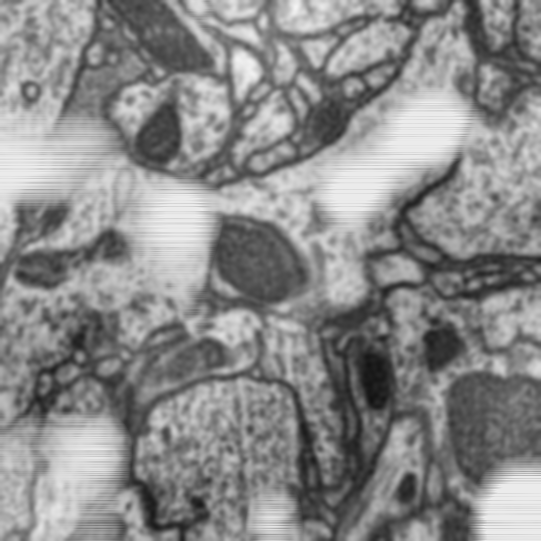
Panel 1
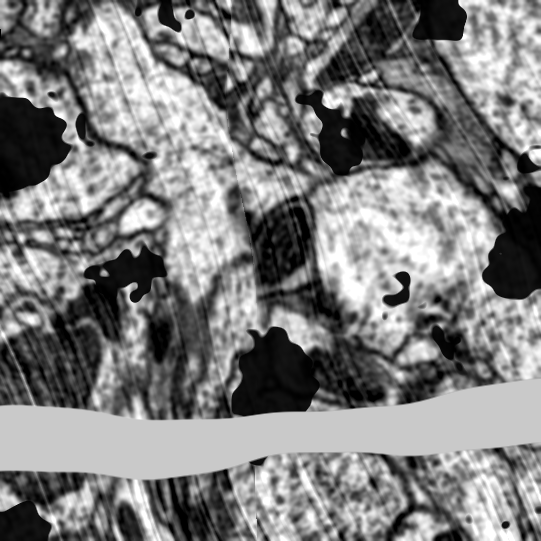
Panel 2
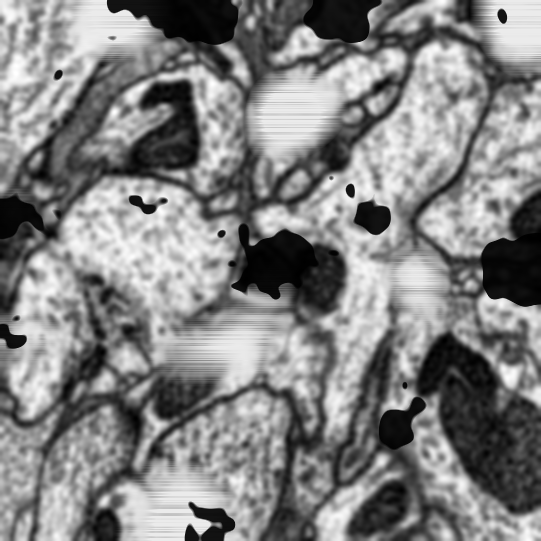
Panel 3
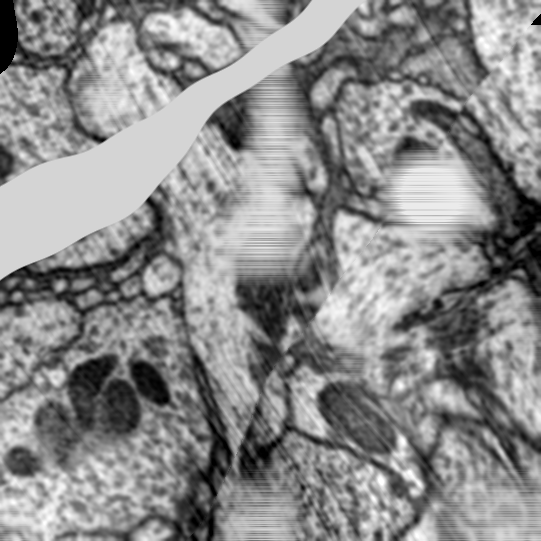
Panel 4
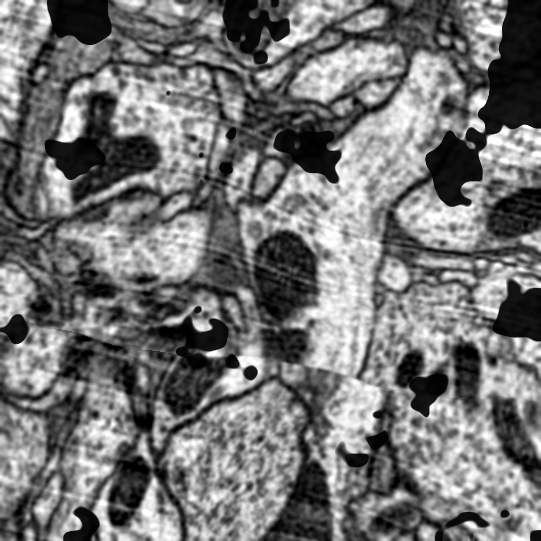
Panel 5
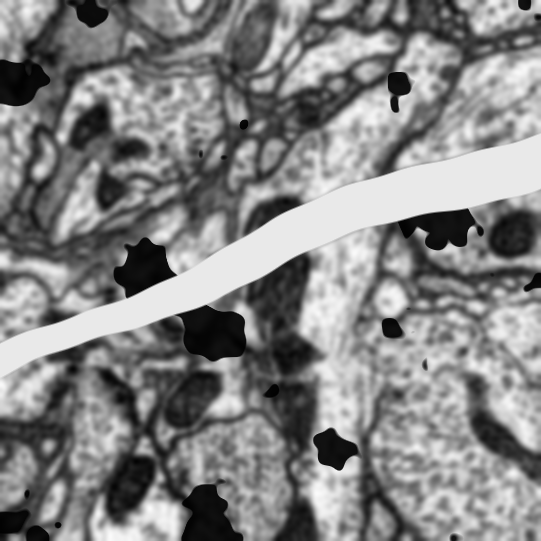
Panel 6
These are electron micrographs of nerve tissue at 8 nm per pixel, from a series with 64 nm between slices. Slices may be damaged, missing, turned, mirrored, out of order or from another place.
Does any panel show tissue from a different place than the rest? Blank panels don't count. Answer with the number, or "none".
none

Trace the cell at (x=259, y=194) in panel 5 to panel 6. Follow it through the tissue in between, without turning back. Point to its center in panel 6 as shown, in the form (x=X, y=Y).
(x=274, y=150)

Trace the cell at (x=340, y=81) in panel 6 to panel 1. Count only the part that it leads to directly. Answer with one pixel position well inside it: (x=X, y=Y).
(x=353, y=88)

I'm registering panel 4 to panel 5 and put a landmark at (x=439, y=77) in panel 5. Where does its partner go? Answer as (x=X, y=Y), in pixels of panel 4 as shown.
(x=105, y=55)

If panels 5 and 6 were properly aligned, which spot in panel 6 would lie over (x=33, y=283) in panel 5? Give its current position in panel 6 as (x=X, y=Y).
(x=51, y=298)

